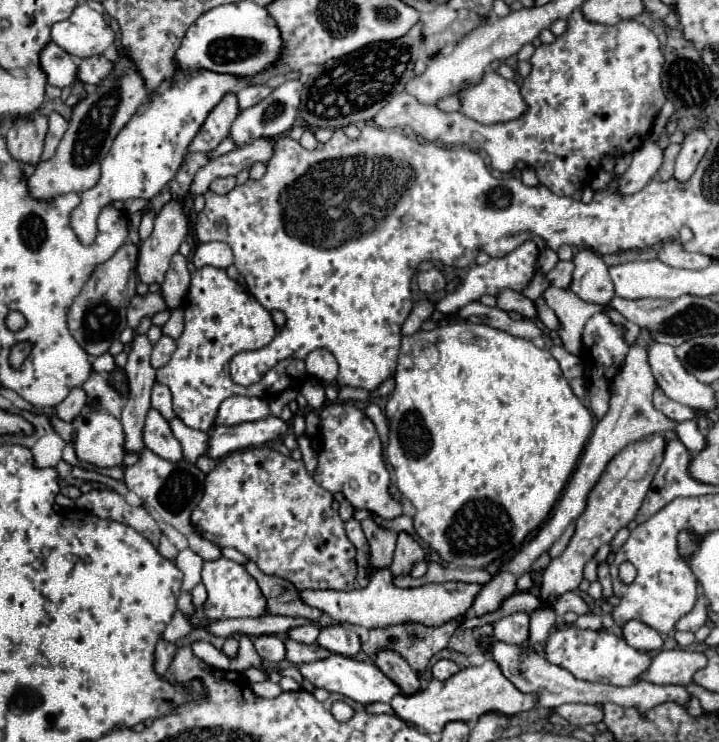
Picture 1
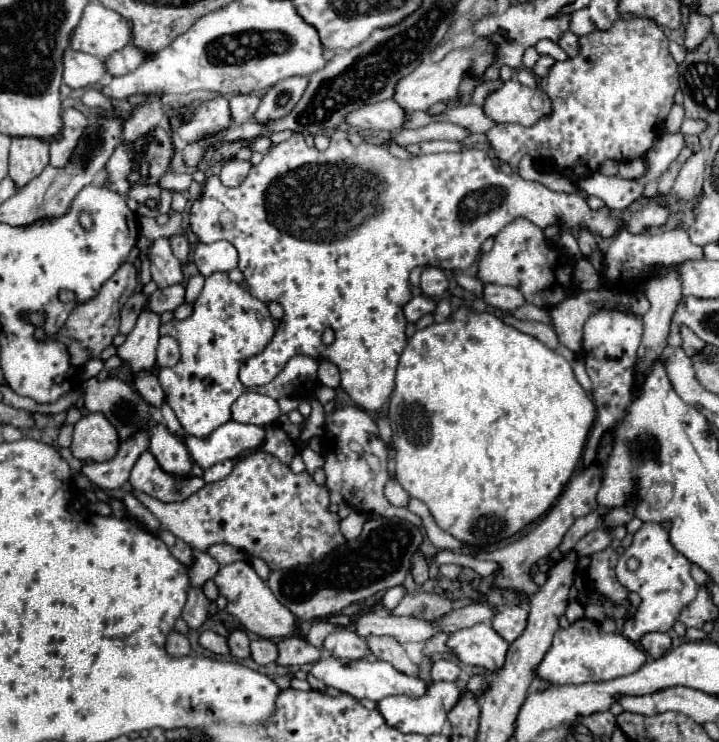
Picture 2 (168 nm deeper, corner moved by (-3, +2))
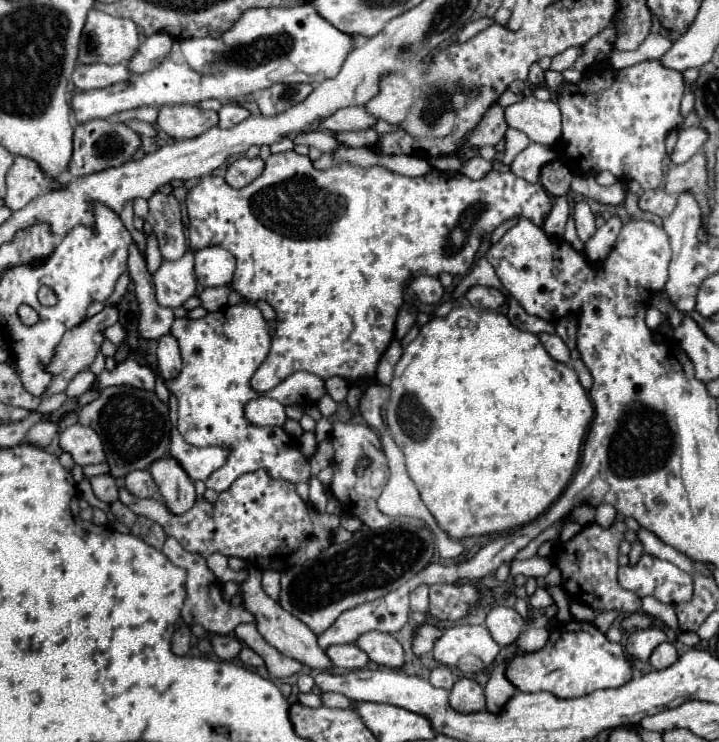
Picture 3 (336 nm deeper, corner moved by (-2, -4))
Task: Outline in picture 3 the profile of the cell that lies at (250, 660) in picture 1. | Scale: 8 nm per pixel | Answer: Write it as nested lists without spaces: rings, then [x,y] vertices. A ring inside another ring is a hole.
[[[213,635],[211,637],[211,647],[213,647],[215,655],[219,659],[225,659],[225,661],[235,659],[241,651],[241,643],[233,635]]]

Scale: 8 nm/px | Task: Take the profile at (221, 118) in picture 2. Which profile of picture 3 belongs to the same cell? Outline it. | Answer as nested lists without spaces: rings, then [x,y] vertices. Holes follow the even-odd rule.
[[[163,105],[157,115],[157,125],[173,139],[191,139],[217,125],[217,113],[195,105]]]

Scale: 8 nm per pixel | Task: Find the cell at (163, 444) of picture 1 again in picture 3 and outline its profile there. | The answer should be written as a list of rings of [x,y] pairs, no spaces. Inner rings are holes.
[[[173,459],[155,461],[149,473],[153,475],[153,481],[159,487],[165,507],[173,515],[183,515],[193,507],[195,503],[193,481],[189,481],[189,475],[177,465],[177,461]]]

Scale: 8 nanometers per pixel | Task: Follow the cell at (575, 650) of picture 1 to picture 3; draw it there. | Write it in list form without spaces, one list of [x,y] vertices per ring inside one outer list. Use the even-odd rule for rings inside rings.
[[[569,621],[553,627],[543,649],[533,653],[517,653],[507,661],[505,677],[523,693],[547,691],[559,699],[589,695],[597,689],[621,687],[633,675],[631,663],[619,643],[611,643],[593,623]]]

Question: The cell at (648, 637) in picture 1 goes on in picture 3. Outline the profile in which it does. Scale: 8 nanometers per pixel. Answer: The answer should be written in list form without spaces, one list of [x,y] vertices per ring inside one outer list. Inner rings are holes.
[[[661,643],[655,651],[653,651],[653,655],[651,655],[651,659],[649,659],[649,663],[655,667],[655,669],[667,669],[669,665],[673,665],[677,661],[677,649],[671,645],[671,643]]]

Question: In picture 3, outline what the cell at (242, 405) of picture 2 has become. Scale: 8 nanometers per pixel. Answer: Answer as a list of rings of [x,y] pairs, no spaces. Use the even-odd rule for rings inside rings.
[[[259,397],[259,399],[253,399],[245,405],[245,417],[249,423],[253,425],[277,425],[281,427],[285,421],[287,421],[287,415],[285,415],[285,407],[271,399],[271,397]]]

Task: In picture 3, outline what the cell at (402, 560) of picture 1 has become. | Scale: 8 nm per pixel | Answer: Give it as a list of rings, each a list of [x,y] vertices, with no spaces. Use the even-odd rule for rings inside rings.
[[[419,585],[411,595],[411,611],[427,611],[429,607],[429,587]]]

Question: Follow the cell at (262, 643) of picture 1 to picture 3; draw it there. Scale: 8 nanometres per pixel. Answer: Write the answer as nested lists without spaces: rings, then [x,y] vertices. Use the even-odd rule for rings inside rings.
[[[243,647],[243,649],[241,649],[239,659],[241,659],[245,665],[249,665],[249,667],[261,667],[261,665],[263,665],[261,657],[259,657],[257,653],[253,653],[249,647]]]

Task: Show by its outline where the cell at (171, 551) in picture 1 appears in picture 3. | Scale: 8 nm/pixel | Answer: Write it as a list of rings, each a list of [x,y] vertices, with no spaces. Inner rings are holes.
[[[167,537],[165,541],[165,547],[163,547],[163,555],[177,567],[183,567],[187,569],[187,597],[185,597],[185,605],[183,605],[183,611],[181,611],[181,617],[187,625],[203,625],[205,631],[209,633],[219,633],[219,635],[229,635],[237,625],[241,623],[253,623],[255,617],[251,611],[247,611],[243,605],[237,605],[233,607],[231,611],[231,603],[227,603],[223,599],[223,593],[221,586],[217,585],[217,579],[213,575],[213,571],[207,567],[205,559],[199,555],[199,553],[189,553],[185,551],[177,539],[173,537]]]

